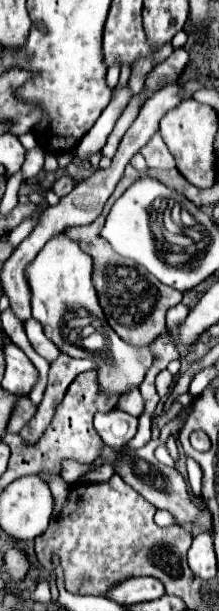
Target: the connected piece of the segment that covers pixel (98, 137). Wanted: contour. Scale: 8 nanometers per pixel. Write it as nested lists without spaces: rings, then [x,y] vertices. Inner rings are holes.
[[[125,86],[123,90],[119,90],[119,94],[115,96],[115,100],[103,110],[101,118],[95,122],[95,126],[89,130],[89,134],[85,134],[85,138],[77,144],[77,158],[89,160],[91,154],[99,152],[105,146],[109,132],[113,130],[117,118],[121,116],[121,112],[125,110],[125,106],[127,106],[129,100],[131,100],[131,94],[129,94],[129,90]]]

